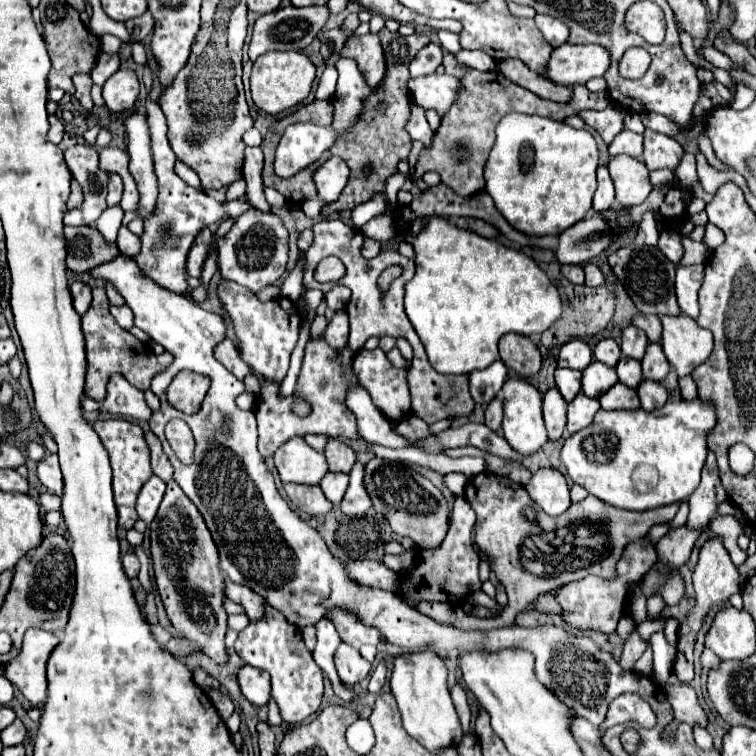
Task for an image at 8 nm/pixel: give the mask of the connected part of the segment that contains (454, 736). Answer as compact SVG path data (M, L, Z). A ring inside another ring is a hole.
M434 652L400 654L394 658L390 690L398 702L404 728L430 752L438 752L444 746L456 746L462 740L462 728L454 704L446 686L446 664Z

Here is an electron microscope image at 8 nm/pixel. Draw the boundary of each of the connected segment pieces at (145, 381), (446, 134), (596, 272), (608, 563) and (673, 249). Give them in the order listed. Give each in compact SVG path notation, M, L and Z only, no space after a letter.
M92 289L92 304L90 304L88 312L82 316L82 332L86 338L86 358L88 358L84 394L96 402L102 402L106 398L106 384L112 374L124 376L132 386L146 392L150 388L150 380L158 372L164 372L174 359L169 352L156 356L148 344L140 342L128 330L120 328L118 322L114 320L114 316L110 314L109 301L104 289Z
M470 70L462 78L462 84L466 90L460 94L460 98L452 104L448 114L442 118L440 128L434 132L432 148L428 150L424 148L416 164L416 178L420 178L428 170L438 172L442 182L460 196L472 196L484 188L482 168L496 140L496 134L494 134L496 124L502 120L504 114L522 112L522 114L538 114L538 116L554 118L554 120L566 120L574 114L580 114L582 110L602 110L610 102L606 92L594 94L586 86L574 86L572 98L568 102L558 104L558 102L536 96L528 92L526 88L520 88L518 84L504 78L498 70L494 72Z
M584 264L584 272L586 272L586 286L592 286L592 288L602 286L604 276L596 264Z
M482 472L468 480L464 498L476 512L474 542L480 552L486 554L488 564L496 578L506 586L508 606L502 610L500 618L474 618L468 616L460 606L448 602L418 602L418 610L440 624L448 624L462 632L468 630L494 630L502 626L512 626L512 620L522 612L532 600L546 592L556 592L558 588L582 580L588 574L600 578L612 578L616 562L628 542L634 542L648 534L654 524L670 522L678 504L666 508L654 508L650 512L626 512L608 504L602 504L596 496L586 496L582 502L572 504L560 516L548 516L534 504L522 484L512 482L506 476Z
M662 230L660 232L660 238L658 238L658 248L660 252L670 260L670 262L678 262L680 256L682 256L682 244L680 244L680 238L676 232L672 230Z

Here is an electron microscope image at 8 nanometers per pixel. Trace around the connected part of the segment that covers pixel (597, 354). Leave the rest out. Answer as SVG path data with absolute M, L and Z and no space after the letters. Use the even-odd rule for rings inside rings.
M604 338L594 346L594 358L606 366L616 366L620 358L620 346L612 338Z

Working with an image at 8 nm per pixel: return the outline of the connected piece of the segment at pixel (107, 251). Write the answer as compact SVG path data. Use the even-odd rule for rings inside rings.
M66 226L66 266L72 272L88 272L100 264L106 264L106 260L96 258L118 258L120 250L116 244L110 244L104 240L104 236L92 228L92 226Z

